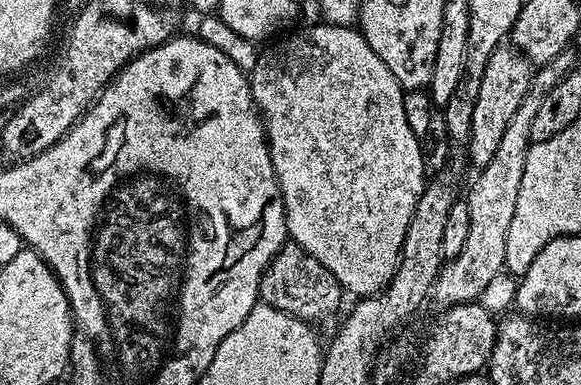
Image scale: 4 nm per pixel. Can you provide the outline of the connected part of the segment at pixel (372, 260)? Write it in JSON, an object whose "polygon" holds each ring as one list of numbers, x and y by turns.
{"polygon":[[318,25,307,26,304,30,292,29,283,36,288,38,280,37,259,50,257,64,249,72,251,95,256,108,259,109,259,117,263,119,263,129,267,132,267,147,273,160,273,172,277,172,277,184,281,188,290,241,305,248,305,252,309,252,313,260,325,264,325,268,329,268,329,272,337,276,337,280,348,295,377,294,391,283,395,269,399,267,399,257,405,244,405,232,409,232,413,208,417,208,417,200,425,185,425,173,423,174,425,155,419,147,420,137,414,134,413,129,409,128,408,121,405,120,405,107,402,103,405,91,393,76,393,72,389,72,389,68,381,64,381,56,377,56,377,52,369,48,369,44,355,26]]}

